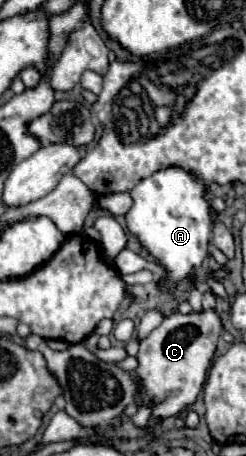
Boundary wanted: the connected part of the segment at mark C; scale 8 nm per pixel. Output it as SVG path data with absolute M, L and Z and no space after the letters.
M203 310L201 314L193 312L187 316L173 312L165 316L163 322L139 344L133 376L139 384L137 400L143 406L151 406L151 416L179 416L197 400L215 354L219 334L221 322L215 310Z

